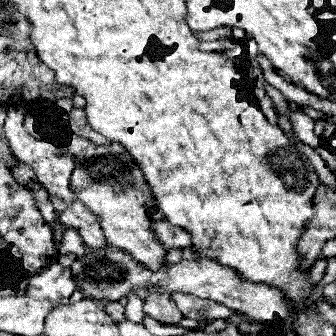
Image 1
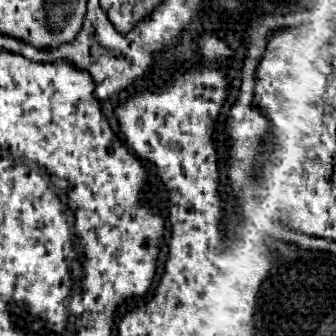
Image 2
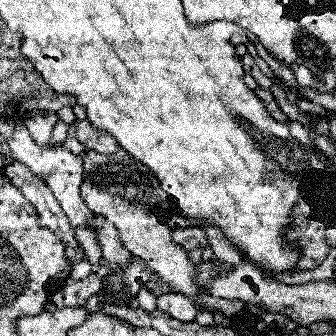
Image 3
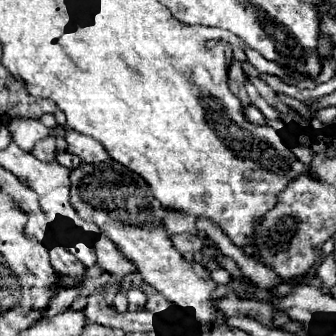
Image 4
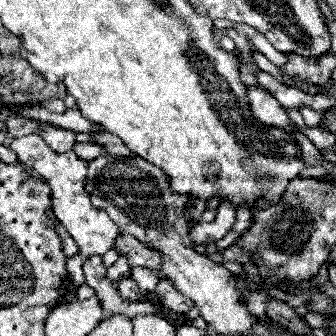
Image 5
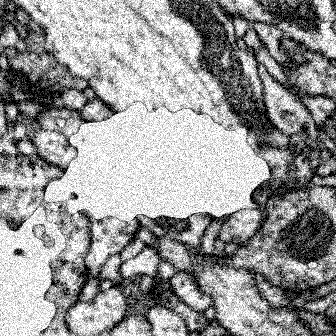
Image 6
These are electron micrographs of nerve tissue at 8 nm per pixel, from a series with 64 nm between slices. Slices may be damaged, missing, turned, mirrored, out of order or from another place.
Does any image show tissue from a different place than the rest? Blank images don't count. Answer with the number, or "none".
2

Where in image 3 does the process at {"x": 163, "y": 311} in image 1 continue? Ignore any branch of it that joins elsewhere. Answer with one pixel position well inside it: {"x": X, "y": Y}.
{"x": 178, "y": 307}

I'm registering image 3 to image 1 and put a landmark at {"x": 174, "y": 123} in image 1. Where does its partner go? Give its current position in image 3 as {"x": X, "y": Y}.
{"x": 178, "y": 127}

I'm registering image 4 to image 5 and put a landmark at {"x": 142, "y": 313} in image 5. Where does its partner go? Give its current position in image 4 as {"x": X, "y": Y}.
{"x": 132, "y": 321}

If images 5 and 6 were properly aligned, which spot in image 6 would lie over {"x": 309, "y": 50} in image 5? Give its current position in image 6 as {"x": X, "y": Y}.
{"x": 335, "y": 56}

